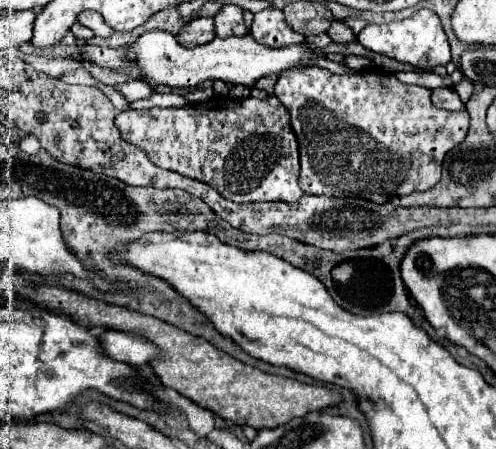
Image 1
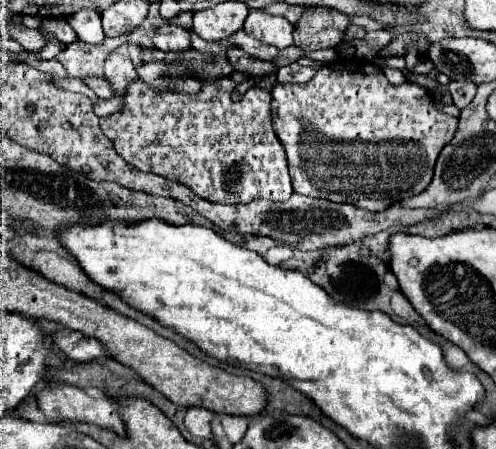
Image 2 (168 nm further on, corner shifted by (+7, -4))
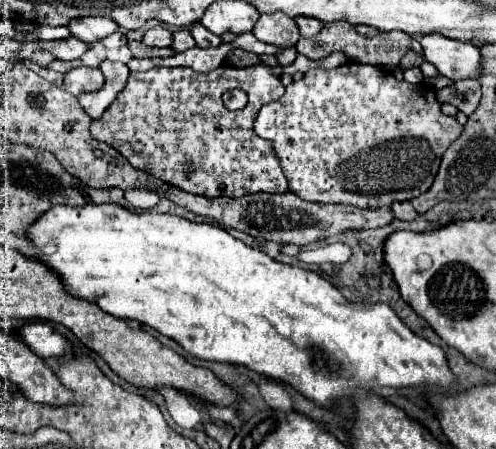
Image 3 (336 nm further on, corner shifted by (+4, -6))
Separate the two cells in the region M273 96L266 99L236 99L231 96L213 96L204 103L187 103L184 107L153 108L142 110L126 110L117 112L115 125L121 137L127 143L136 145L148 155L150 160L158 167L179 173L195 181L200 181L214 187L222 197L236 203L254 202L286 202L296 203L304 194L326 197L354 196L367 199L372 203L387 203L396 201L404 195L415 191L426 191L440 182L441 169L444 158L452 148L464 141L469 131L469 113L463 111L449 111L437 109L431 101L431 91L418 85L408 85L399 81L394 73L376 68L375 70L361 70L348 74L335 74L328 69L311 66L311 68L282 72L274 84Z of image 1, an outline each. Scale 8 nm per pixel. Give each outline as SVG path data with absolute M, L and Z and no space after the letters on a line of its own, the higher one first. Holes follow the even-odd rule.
M311 66L311 68L300 69L289 72L282 72L274 84L274 94L280 100L280 103L288 109L290 113L291 129L296 134L299 150L301 170L299 185L304 194L319 195L326 197L344 197L354 196L361 199L367 199L372 203L387 203L387 201L396 201L404 195L410 195L415 191L426 191L440 182L441 169L443 168L444 158L452 148L455 148L464 141L469 131L469 113L463 111L449 111L437 109L431 101L431 91L418 85L408 85L399 81L394 73L376 68L375 70L361 70L350 72L348 74L335 74L328 69Z
M213 96L204 103L187 103L179 108L129 109L117 112L115 125L124 141L142 149L158 167L206 183L230 201L296 203L304 196L299 185L299 143L291 129L288 109L275 96L266 99Z

